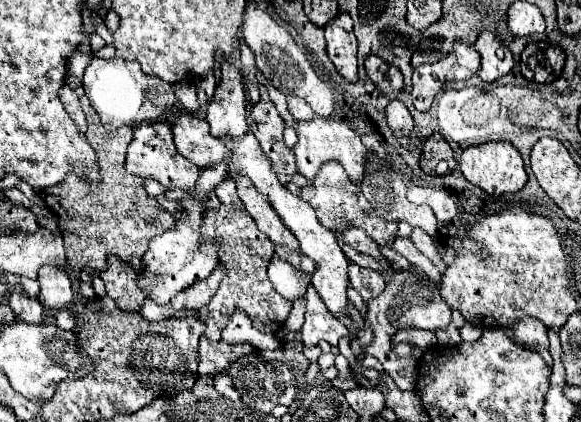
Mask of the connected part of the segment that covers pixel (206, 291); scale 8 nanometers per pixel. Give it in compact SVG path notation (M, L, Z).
M215 268L215 272L211 272L211 276L207 276L205 280L193 284L191 288L185 288L183 292L179 292L173 300L171 306L175 310L199 310L201 306L209 304L211 296L217 292L219 282L223 280L223 268Z

